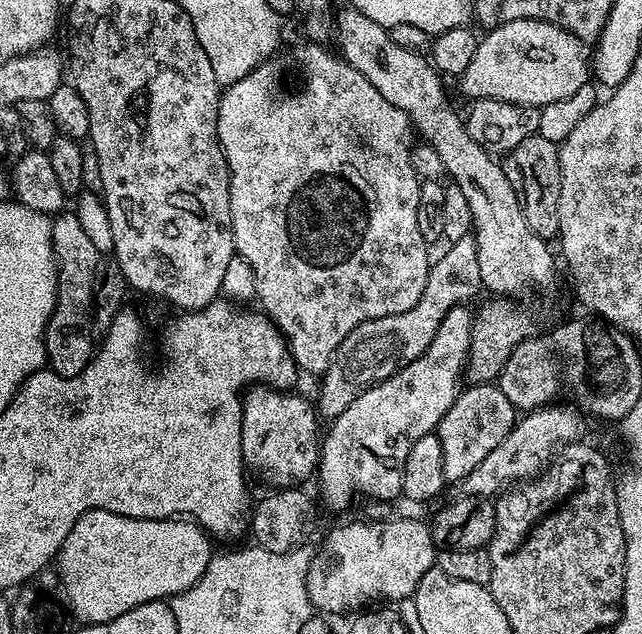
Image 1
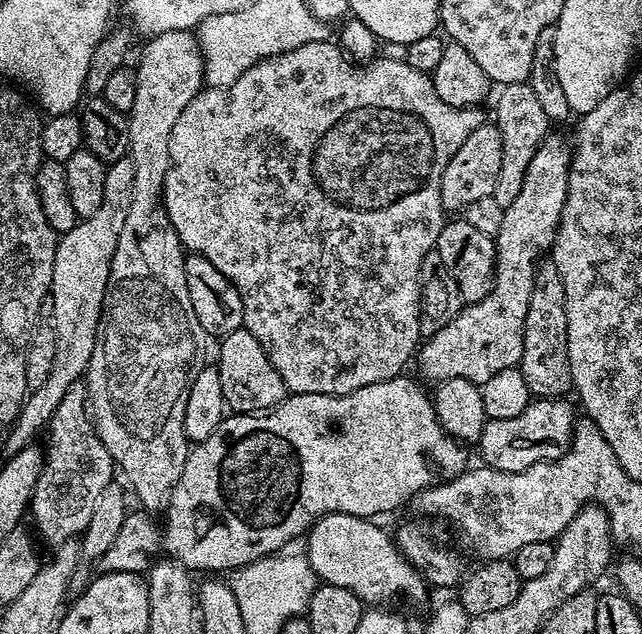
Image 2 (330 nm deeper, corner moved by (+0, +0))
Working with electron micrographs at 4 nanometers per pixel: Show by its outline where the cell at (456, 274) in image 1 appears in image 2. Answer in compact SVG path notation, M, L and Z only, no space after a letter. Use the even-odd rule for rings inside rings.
M528 82L506 84L497 92L500 93L496 96L494 123L502 134L502 164L491 195L498 202L498 206L506 209L510 202L514 202L514 198L518 198L518 190L522 190L522 182L526 178L526 169L530 167L530 158L534 158L538 146L549 135L550 121Z

